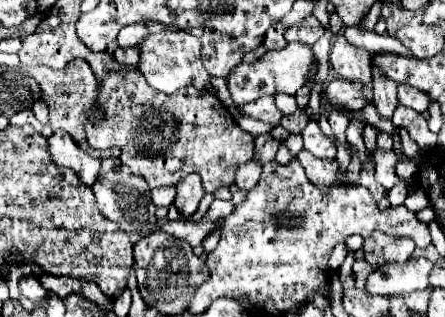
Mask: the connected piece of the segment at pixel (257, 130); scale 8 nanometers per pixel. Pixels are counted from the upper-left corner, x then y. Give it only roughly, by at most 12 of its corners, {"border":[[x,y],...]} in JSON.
{"border":[[241,117],[239,125],[247,133],[261,135],[275,127],[249,117]]}

